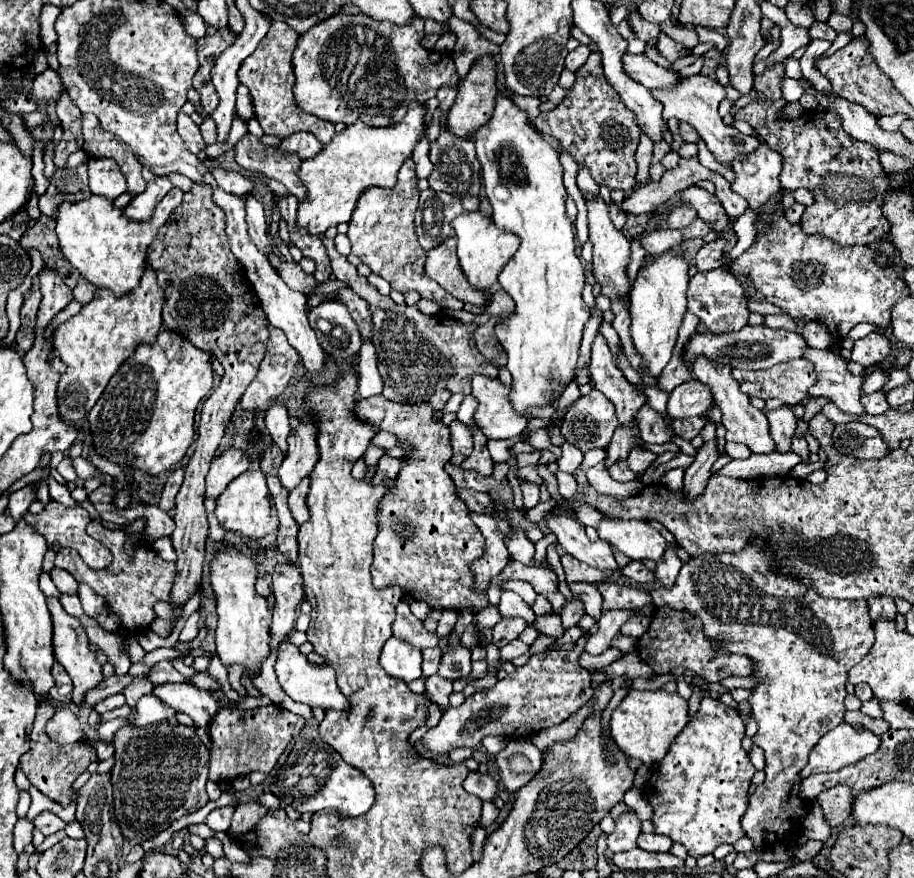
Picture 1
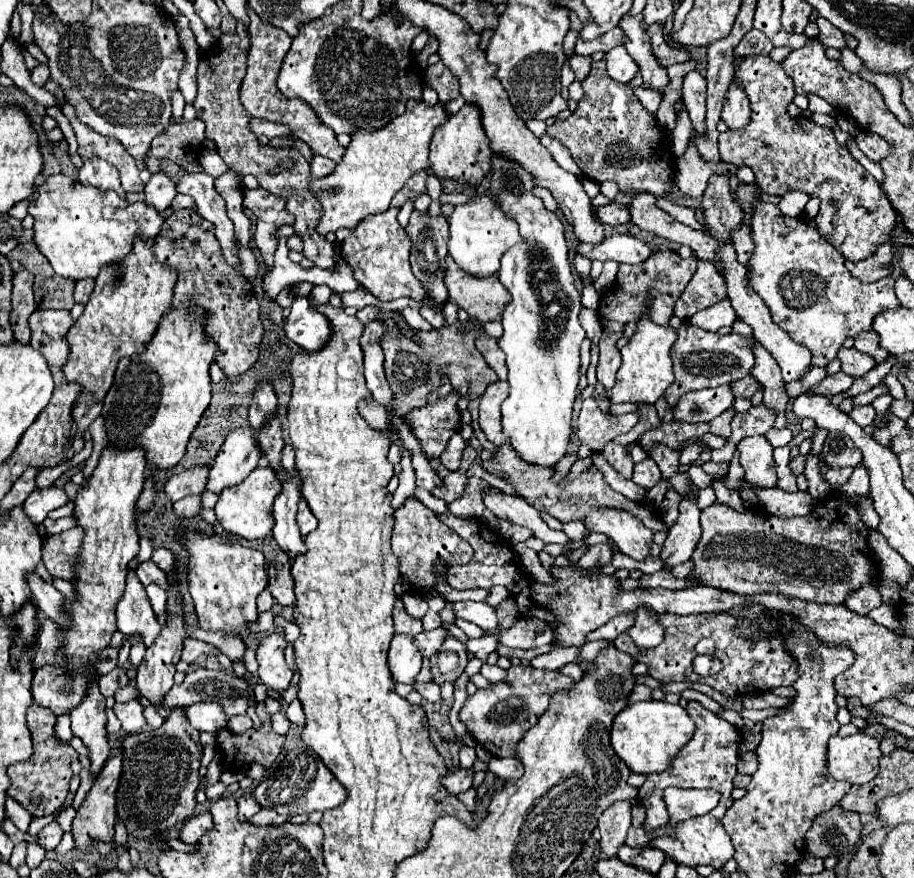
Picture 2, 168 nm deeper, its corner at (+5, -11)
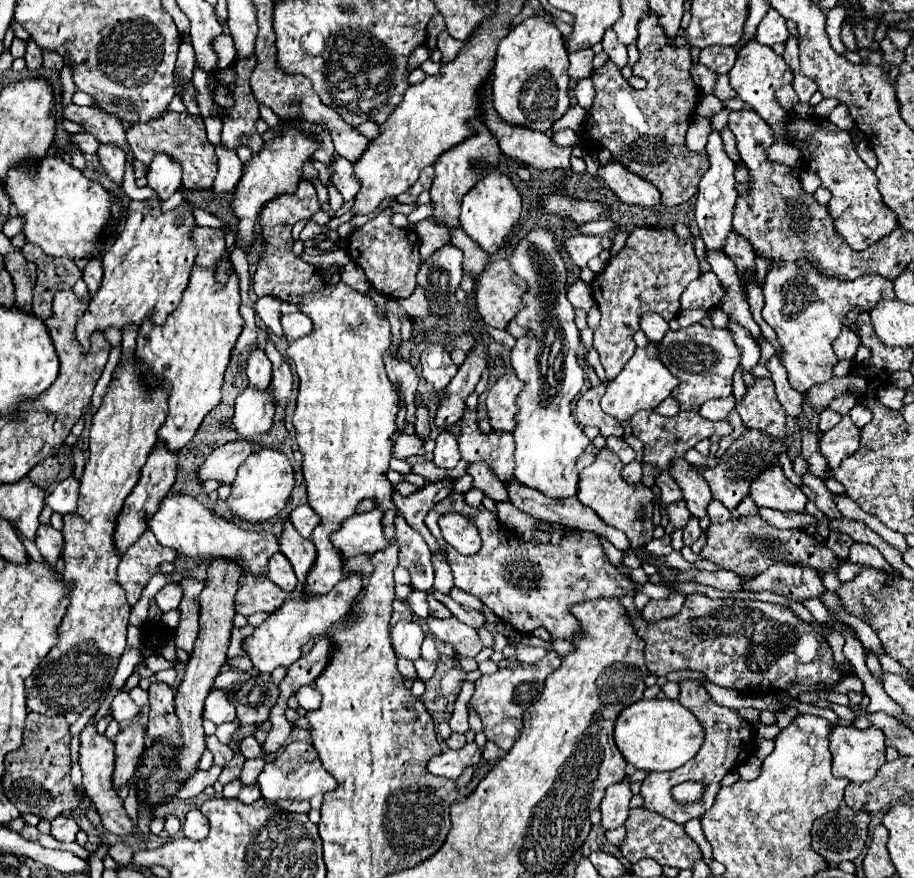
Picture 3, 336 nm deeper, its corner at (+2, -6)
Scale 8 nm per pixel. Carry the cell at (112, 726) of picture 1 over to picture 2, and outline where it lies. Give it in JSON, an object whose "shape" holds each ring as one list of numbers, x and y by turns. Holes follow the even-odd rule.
{"shape":[[133,699,133,701,129,701,129,703,115,703,113,713,117,715,117,719,121,721,123,731,127,731,127,733,141,731,143,725,145,725,143,707,139,705,137,699]]}

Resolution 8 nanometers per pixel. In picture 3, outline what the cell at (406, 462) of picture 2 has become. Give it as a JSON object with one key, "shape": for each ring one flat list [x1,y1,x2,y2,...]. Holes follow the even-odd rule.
{"shape":[[396,514,396,536,400,544,400,566,404,566,412,576,412,586,416,590,430,590,434,582,432,554,424,542,424,538,406,524,406,520]]}

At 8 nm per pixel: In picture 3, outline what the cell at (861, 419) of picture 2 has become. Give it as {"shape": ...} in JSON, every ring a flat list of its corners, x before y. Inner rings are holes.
{"shape":[[858,404,858,406,854,406,854,408,850,410,850,418,854,420,854,424,856,424,858,428,862,428,862,426,868,424,868,420,872,418,872,412,870,412,866,406]]}

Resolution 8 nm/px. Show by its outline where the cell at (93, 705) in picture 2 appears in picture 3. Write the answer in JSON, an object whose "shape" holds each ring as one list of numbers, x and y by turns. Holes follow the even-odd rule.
{"shape":[[90,720,86,724,86,728,80,732,80,758,78,764,82,768,84,774,84,792,86,796,96,804,100,816,102,816,102,824,108,832,112,834,132,834,134,826,128,818,128,814,124,812,124,806,112,786,112,772,114,772,114,742,106,738,106,734,98,734,96,732,96,724]]}

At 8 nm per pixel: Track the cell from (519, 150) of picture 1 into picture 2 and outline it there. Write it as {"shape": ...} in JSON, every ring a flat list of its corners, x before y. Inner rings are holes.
{"shape":[[491,157,491,193,501,203,503,213,519,223,523,241,513,245,501,259,499,281,511,293,511,303,503,311,503,337,499,347,507,355,511,393,503,401,503,435,509,437,515,453,539,467,553,467,565,457,571,443,571,413,579,393,579,345,585,337,579,323,581,295,575,289,573,273,563,237,563,223,545,209,533,195,533,177,521,165],[557,301,565,311,565,321,547,321,543,309]]}

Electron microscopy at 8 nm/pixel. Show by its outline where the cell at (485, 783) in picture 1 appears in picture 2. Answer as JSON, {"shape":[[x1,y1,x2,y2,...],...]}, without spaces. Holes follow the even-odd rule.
{"shape":[[449,765,447,773,445,773,445,777,441,777,441,781,443,781,443,785,447,787,449,793,457,795,461,791,471,789,471,785,473,785,473,769,463,769,463,767]]}

